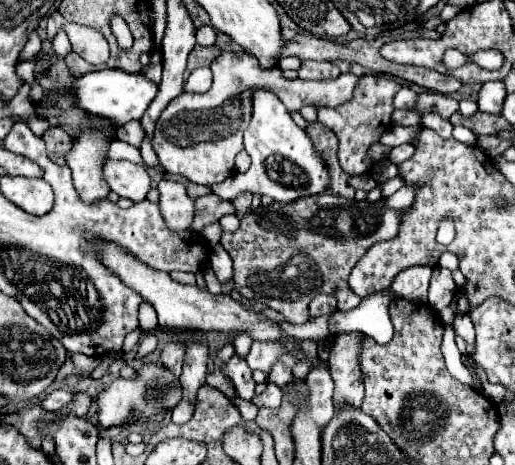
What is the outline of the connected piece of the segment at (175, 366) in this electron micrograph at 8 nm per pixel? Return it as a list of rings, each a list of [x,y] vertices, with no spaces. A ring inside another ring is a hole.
[[[171,342],[165,346],[165,350],[161,352],[161,366],[171,370],[177,378],[181,376],[181,366],[183,366],[183,356],[185,356],[185,346],[181,342]]]

